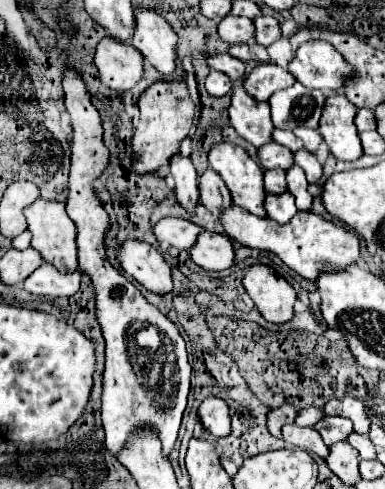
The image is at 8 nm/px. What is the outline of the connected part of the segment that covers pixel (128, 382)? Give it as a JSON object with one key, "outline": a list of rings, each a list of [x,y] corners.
{"outline":[[[65,69],[63,93],[65,109],[71,117],[71,173],[67,215],[77,227],[79,271],[91,277],[95,289],[95,315],[105,339],[105,371],[101,393],[105,445],[113,455],[117,455],[133,427],[153,425],[159,429],[165,455],[169,455],[177,441],[177,431],[191,385],[191,365],[187,361],[185,341],[179,335],[177,327],[157,307],[145,301],[139,289],[107,261],[105,233],[111,223],[109,213],[103,209],[93,189],[93,181],[99,179],[109,165],[109,149],[103,143],[101,117],[93,107],[91,95],[77,71]]]}

